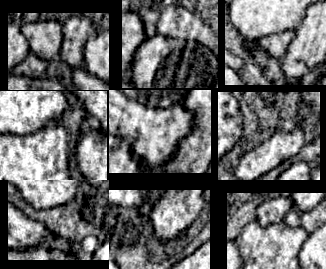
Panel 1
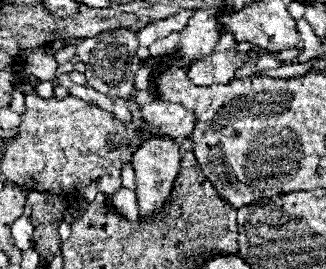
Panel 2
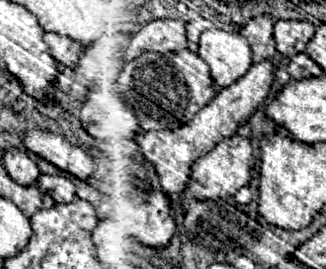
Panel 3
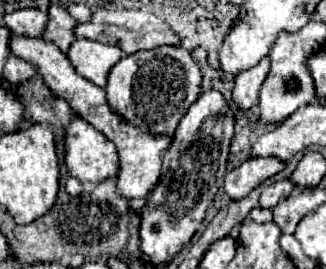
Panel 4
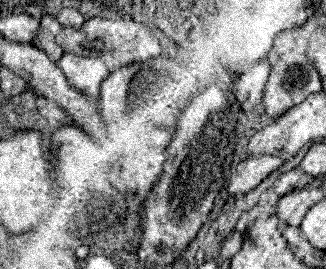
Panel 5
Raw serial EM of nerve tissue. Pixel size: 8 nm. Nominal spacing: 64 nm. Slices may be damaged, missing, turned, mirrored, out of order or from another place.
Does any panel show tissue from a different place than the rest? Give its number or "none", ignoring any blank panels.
2

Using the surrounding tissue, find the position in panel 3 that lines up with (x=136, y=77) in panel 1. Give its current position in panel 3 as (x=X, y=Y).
(x=202, y=88)

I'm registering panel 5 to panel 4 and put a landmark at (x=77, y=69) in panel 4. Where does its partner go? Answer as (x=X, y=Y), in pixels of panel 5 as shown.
(x=70, y=77)

